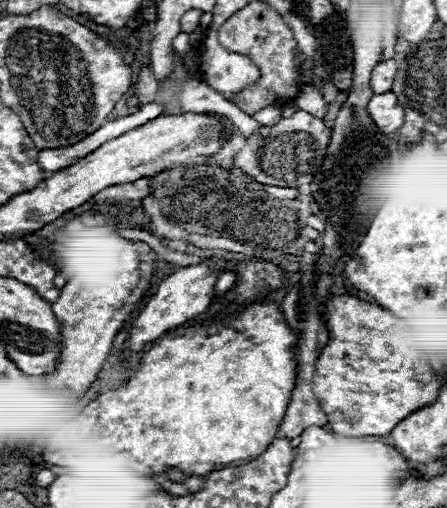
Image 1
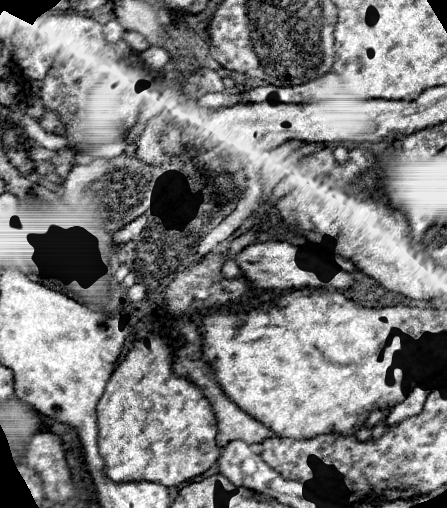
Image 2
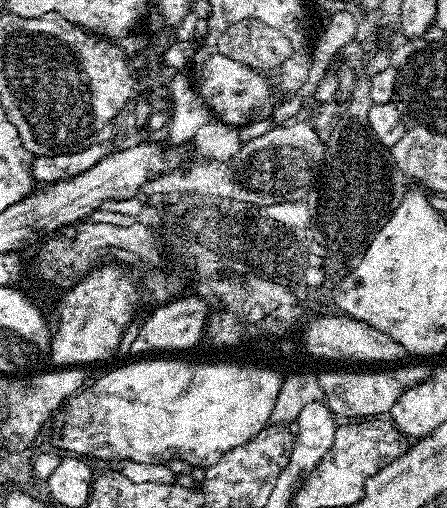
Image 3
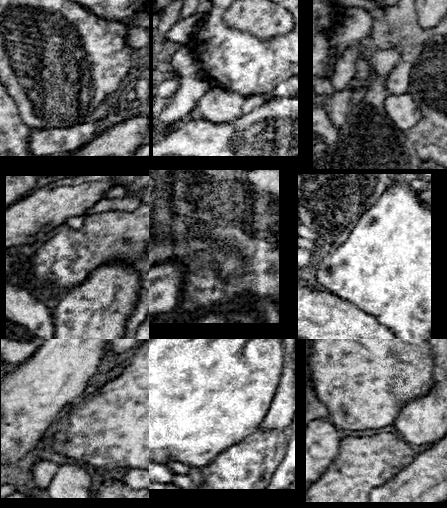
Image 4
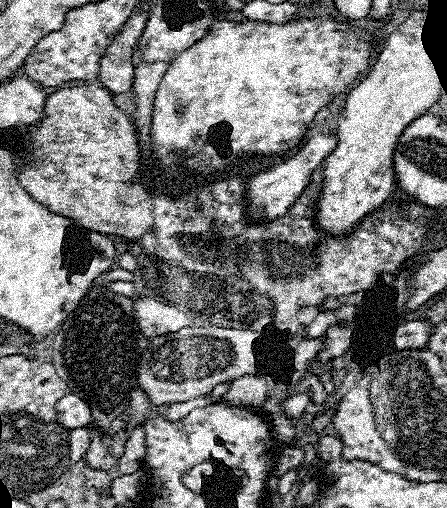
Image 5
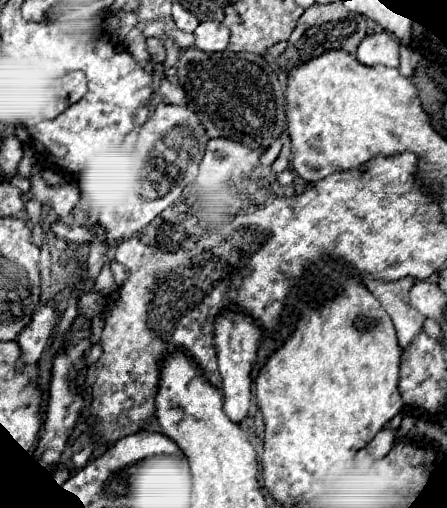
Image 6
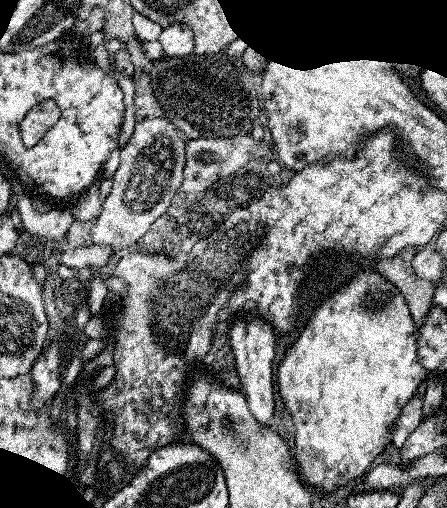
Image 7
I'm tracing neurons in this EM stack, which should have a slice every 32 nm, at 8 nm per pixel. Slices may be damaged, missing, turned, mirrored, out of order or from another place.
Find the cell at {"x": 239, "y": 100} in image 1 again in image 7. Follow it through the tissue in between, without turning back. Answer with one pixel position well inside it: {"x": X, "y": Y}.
{"x": 39, "y": 119}

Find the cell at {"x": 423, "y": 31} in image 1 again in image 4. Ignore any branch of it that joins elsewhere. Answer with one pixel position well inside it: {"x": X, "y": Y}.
{"x": 434, "y": 0}

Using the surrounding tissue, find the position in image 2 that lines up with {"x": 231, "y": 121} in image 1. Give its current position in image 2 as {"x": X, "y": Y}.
{"x": 141, "y": 140}

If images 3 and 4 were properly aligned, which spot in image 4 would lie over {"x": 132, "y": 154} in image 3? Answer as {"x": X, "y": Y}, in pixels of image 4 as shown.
{"x": 132, "y": 122}

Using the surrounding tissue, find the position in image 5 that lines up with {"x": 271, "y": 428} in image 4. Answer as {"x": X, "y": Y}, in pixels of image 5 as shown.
{"x": 153, "y": 67}

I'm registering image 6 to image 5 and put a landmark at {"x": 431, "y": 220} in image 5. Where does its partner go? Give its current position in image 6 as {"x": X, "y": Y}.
{"x": 108, "y": 429}

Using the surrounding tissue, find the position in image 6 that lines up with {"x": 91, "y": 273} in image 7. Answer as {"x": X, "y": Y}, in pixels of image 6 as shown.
{"x": 90, "y": 251}

